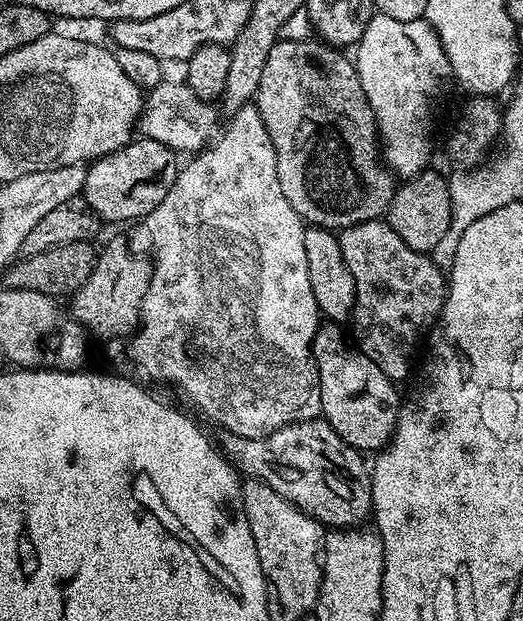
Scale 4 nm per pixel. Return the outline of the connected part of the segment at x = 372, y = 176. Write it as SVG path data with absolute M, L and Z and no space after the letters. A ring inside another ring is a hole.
M278 40L267 56L253 101L267 128L267 136L271 136L271 144L275 144L279 188L287 196L287 204L310 227L334 232L384 219L395 189L394 175L383 165L371 104L364 95L354 63L341 54L344 53L340 49L320 40Z

